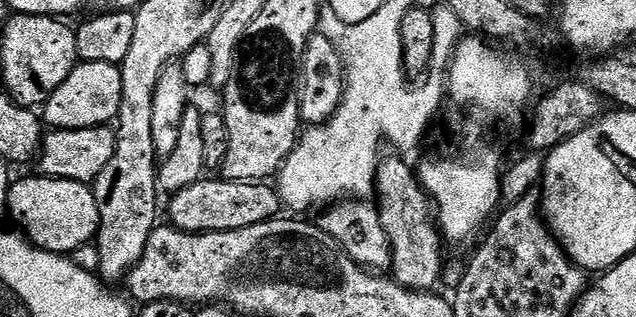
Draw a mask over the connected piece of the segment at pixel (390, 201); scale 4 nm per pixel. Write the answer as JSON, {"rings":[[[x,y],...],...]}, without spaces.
{"rings":[[[399,158],[384,159],[378,165],[374,187],[380,221],[391,246],[392,279],[414,292],[434,291],[443,272],[445,242],[436,226],[431,201],[414,169],[412,172],[410,166]]]}

